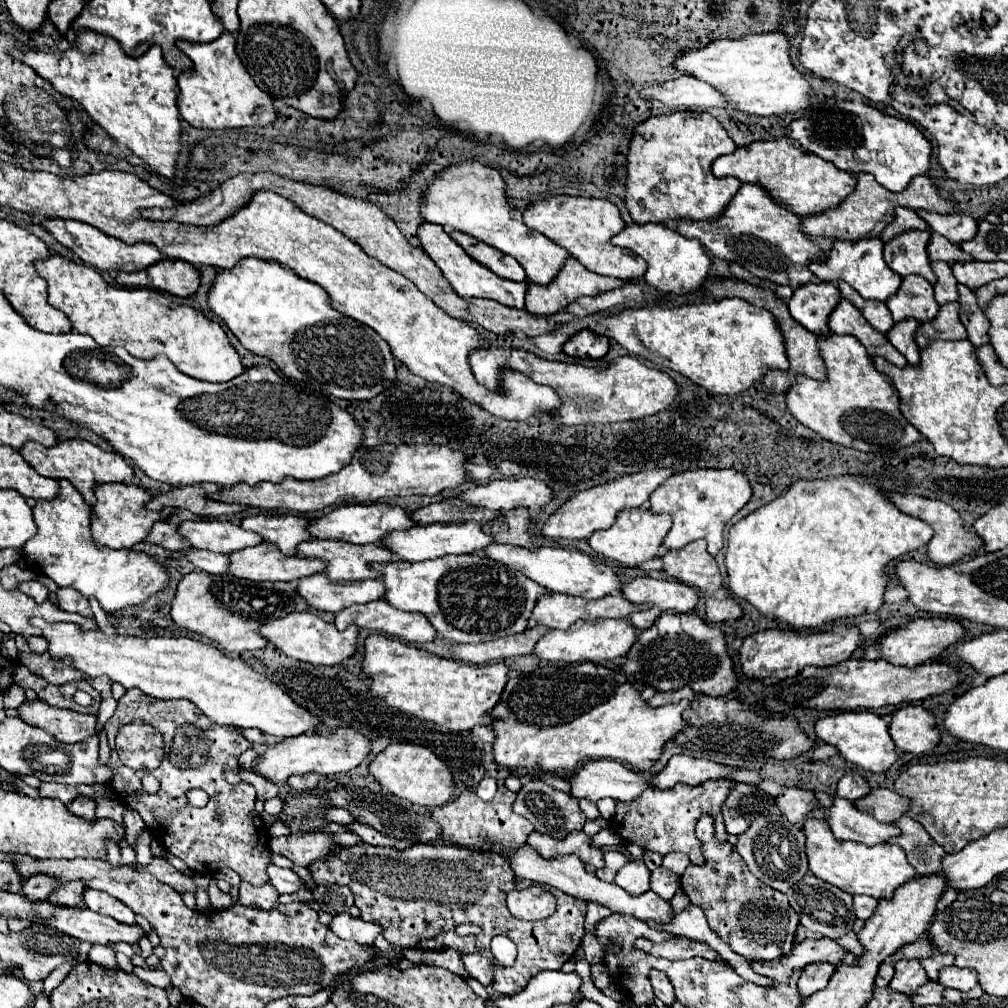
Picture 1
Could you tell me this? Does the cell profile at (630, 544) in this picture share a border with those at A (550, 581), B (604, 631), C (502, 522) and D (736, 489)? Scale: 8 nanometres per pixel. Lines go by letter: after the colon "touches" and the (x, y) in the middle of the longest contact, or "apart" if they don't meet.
A: touches (603, 559)
B: apart
C: apart
D: touches (664, 514)

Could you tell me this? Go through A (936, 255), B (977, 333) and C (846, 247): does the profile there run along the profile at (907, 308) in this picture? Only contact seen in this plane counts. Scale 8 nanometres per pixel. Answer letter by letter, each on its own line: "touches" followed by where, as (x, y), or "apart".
A: apart
B: apart
C: touches (895, 292)

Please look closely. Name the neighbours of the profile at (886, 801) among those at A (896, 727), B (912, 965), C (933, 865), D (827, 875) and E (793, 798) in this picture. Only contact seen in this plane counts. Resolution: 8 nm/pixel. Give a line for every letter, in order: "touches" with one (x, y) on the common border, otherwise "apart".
A: apart
B: apart
C: touches (899, 818)
D: apart
E: apart

